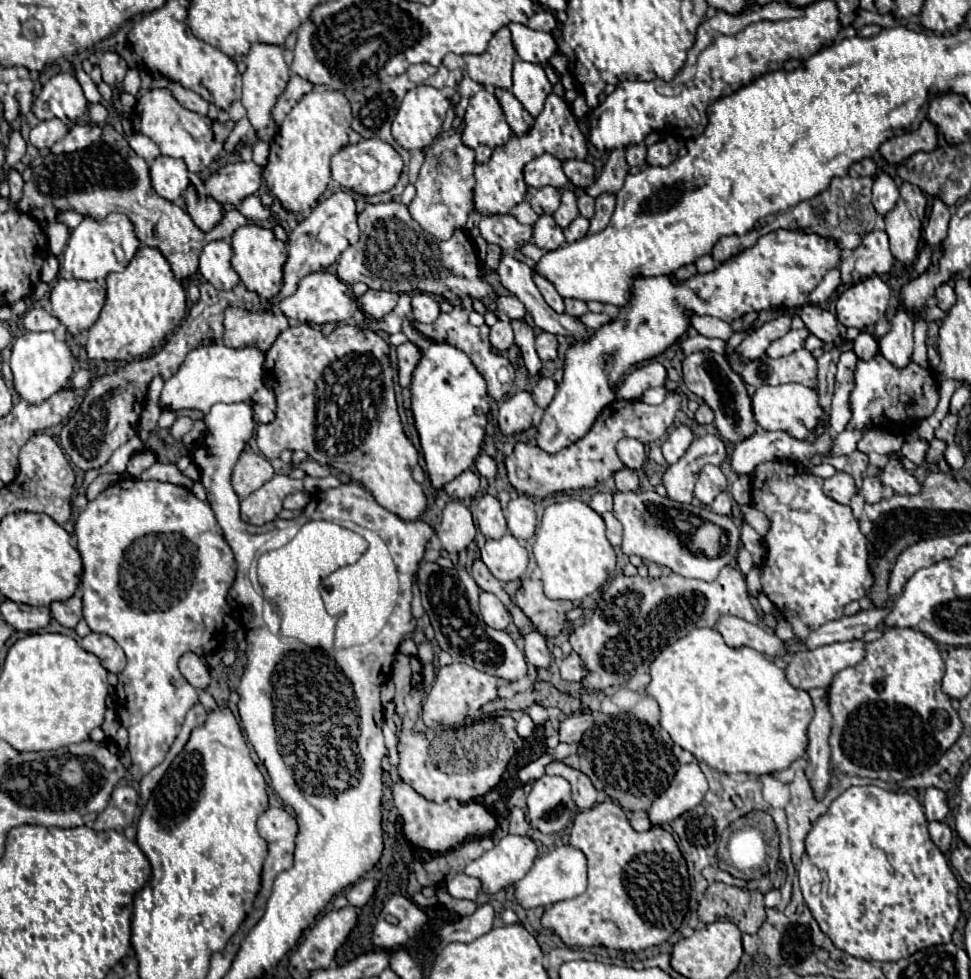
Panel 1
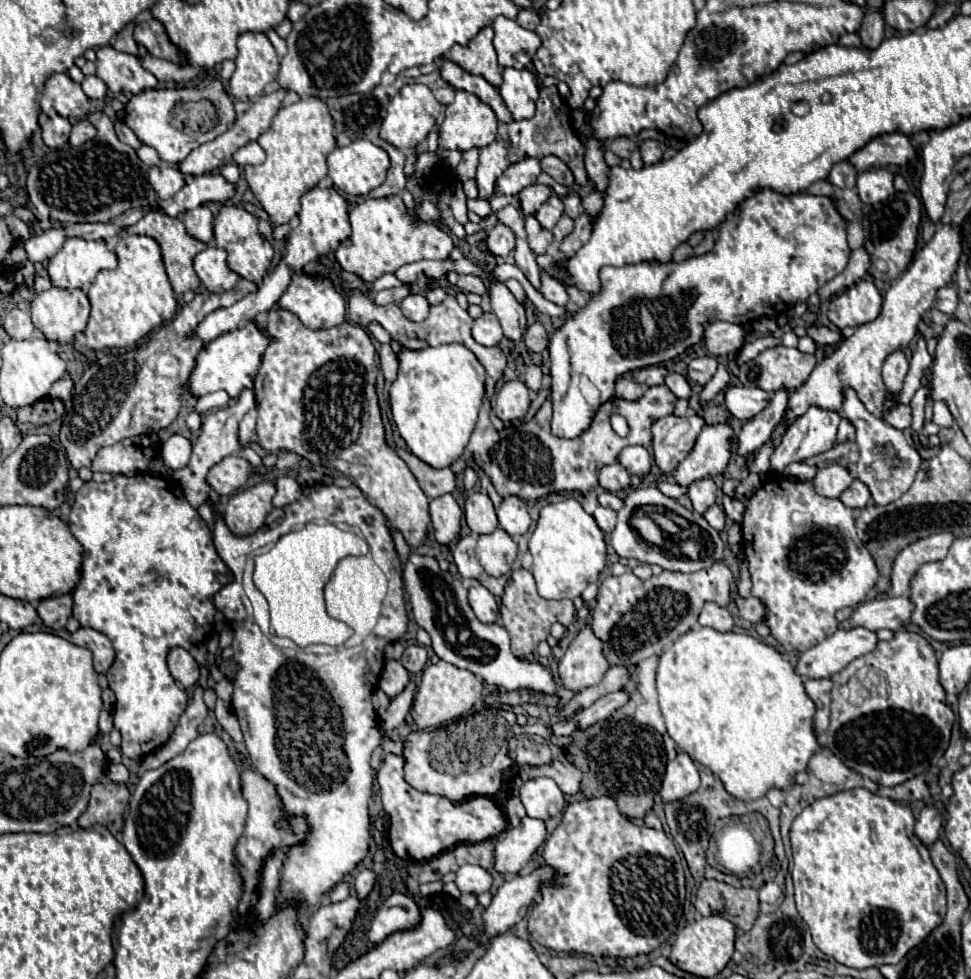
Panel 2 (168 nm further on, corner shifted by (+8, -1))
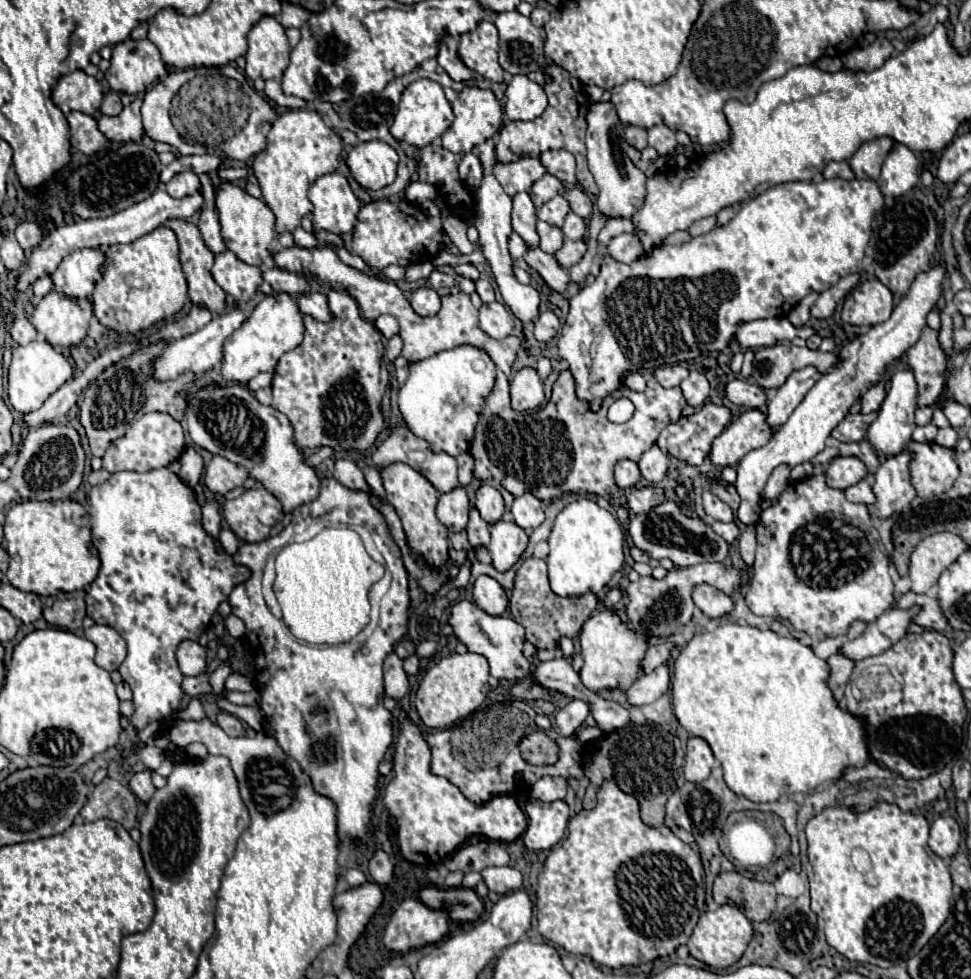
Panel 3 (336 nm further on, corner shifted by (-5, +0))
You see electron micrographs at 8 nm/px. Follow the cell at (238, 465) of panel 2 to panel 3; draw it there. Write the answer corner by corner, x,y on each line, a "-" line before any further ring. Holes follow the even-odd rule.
214,456
212,462
206,468
206,486
214,494
226,494
228,490
234,490
236,486
242,486
248,478
246,468
240,464
234,464
222,456

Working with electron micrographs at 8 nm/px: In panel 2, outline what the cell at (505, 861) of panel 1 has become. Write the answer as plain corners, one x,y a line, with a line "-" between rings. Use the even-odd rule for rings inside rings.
523,817
517,827
503,831
495,841
495,869
505,875
517,875
531,855
543,845
547,835
545,821

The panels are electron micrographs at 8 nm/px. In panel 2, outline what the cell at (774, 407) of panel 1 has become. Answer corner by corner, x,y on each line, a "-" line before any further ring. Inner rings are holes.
727,387
725,389
725,405
731,411
733,417
747,421
749,417
755,417
767,403
769,393
757,387

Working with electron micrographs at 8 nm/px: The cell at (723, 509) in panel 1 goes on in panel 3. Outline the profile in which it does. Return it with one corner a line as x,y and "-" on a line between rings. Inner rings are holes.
712,522
710,526
714,528
714,532
718,532
718,534
720,534
726,542
730,542
730,544
732,544
732,542
738,538
738,534
740,534
736,522

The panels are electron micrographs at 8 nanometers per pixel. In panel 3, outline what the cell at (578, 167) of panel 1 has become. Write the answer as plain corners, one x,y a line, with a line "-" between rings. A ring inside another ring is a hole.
548,150
540,154
540,162
546,166
548,174
556,176
560,182
576,184
576,162
566,150

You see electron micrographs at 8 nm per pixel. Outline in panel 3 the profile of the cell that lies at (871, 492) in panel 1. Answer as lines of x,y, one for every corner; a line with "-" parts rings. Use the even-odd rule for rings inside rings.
862,480
862,482
858,482
858,484
850,486
850,488
846,488
844,494
846,494
846,498
850,502
860,502
860,504
866,504
866,506
874,506
876,504
876,496
872,492
872,486
866,480

